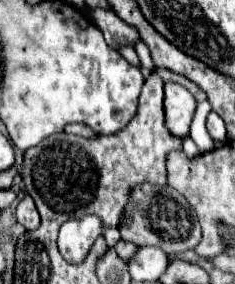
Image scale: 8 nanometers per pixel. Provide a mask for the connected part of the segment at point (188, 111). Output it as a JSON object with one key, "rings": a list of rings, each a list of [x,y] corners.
{"rings":[[[165,83],[165,127],[175,137],[185,137],[195,113],[195,97],[177,83]]]}

